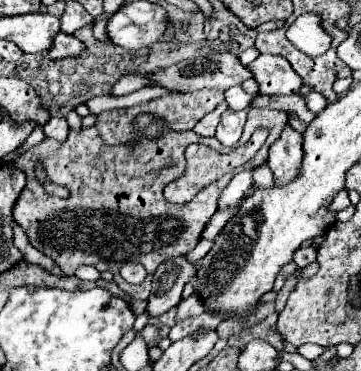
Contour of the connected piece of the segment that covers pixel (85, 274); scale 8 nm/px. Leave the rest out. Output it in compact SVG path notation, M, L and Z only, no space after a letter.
M81 265L76 270L75 276L81 280L96 281L100 278L100 272L93 266Z

